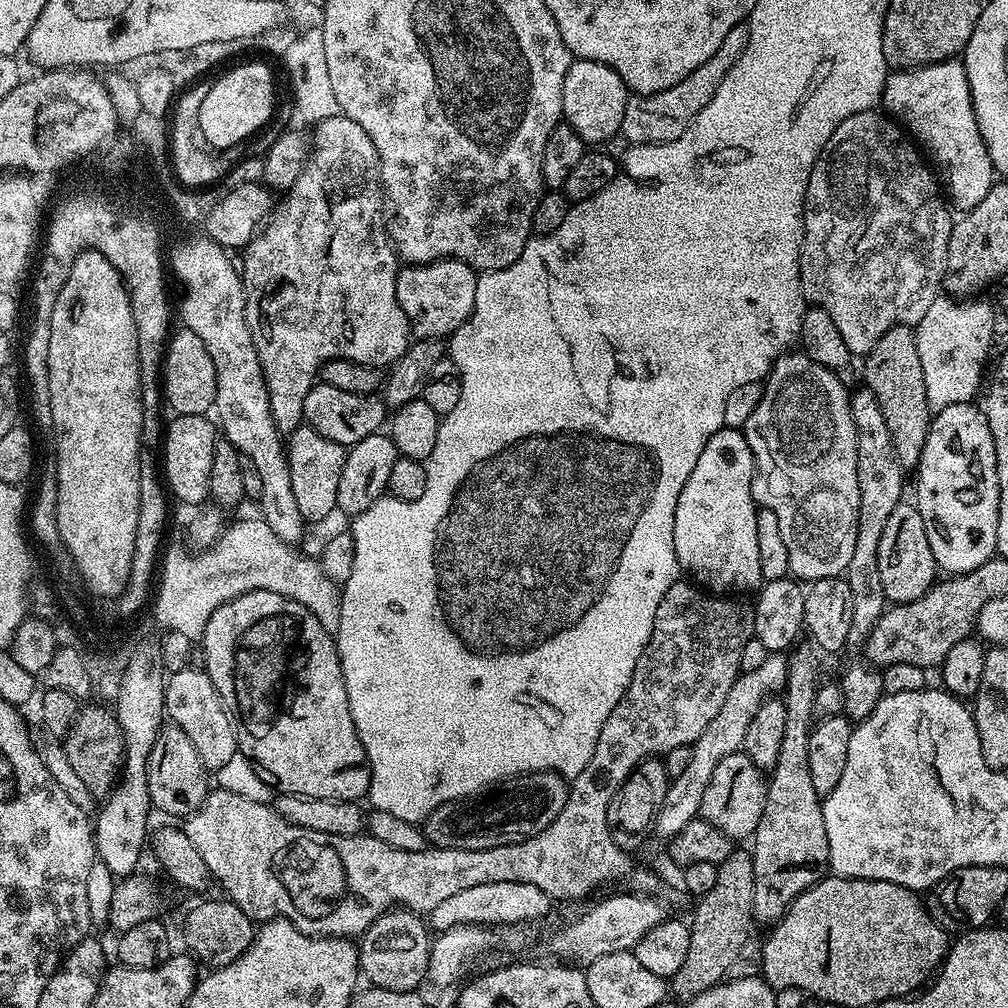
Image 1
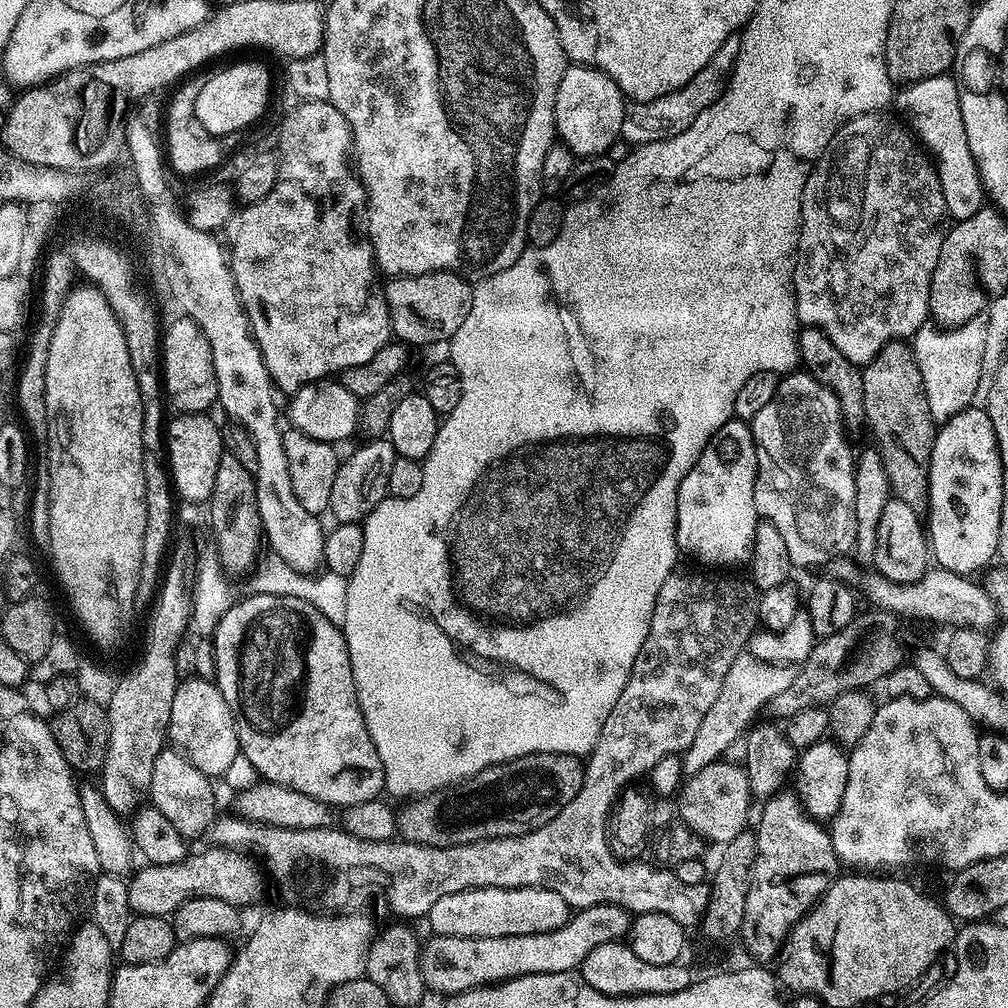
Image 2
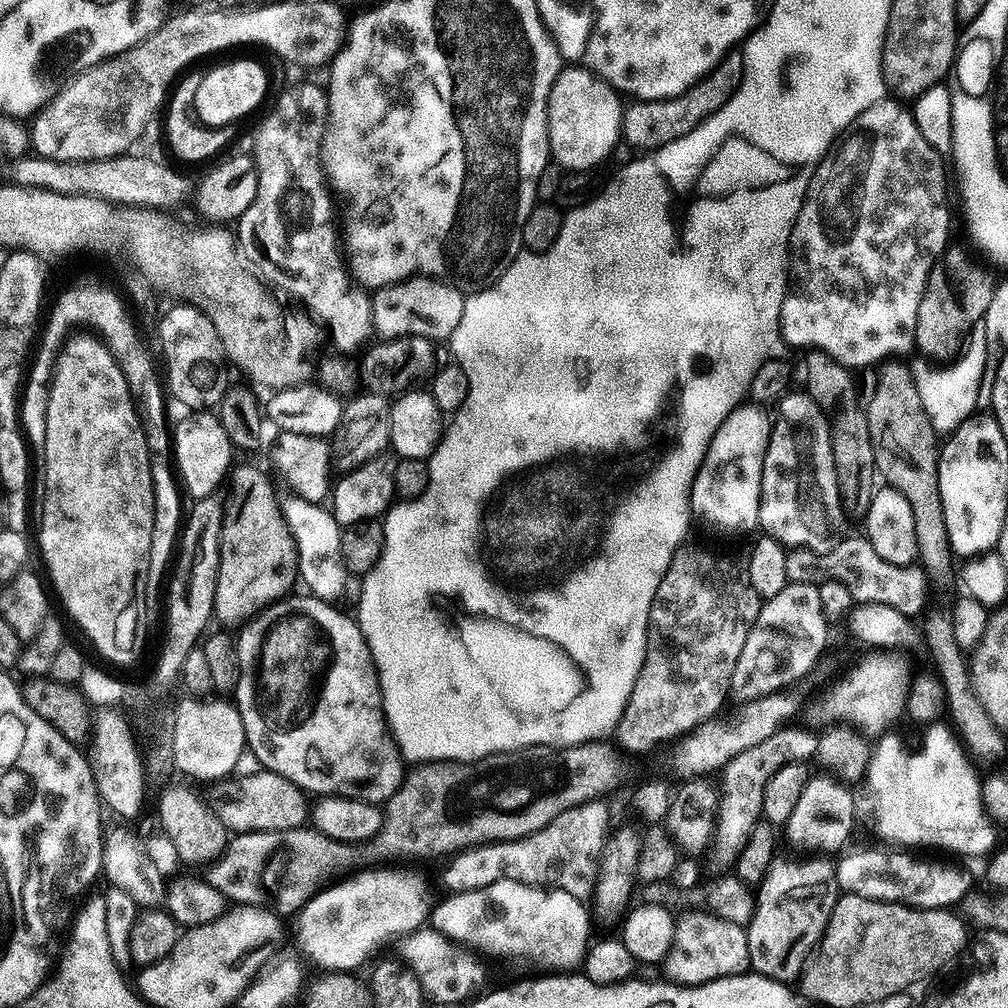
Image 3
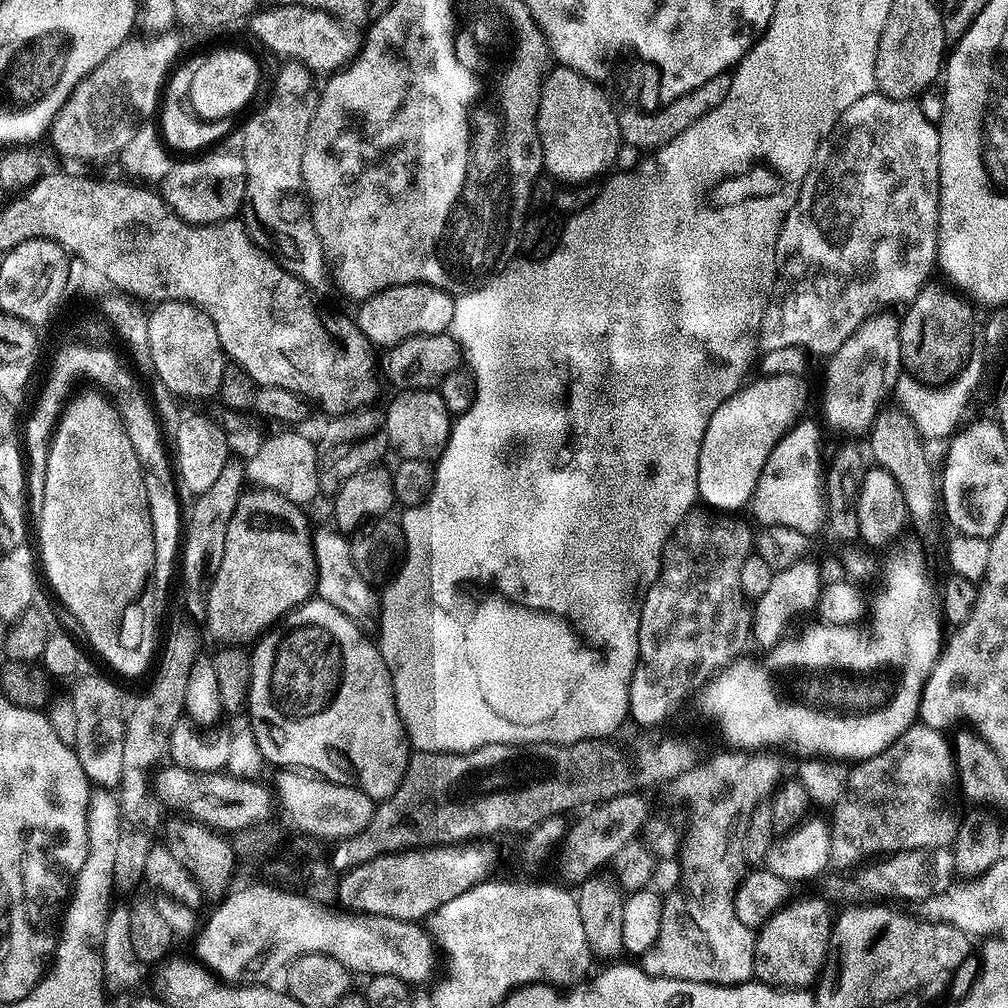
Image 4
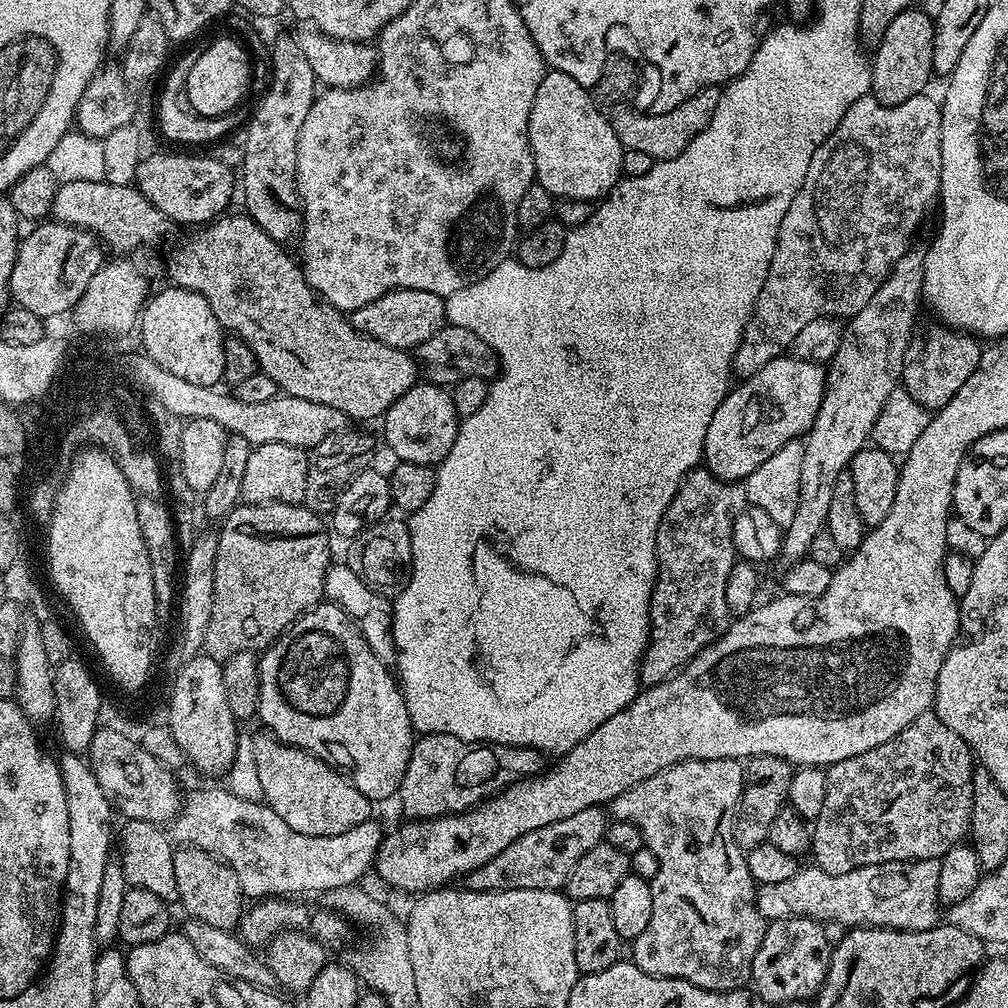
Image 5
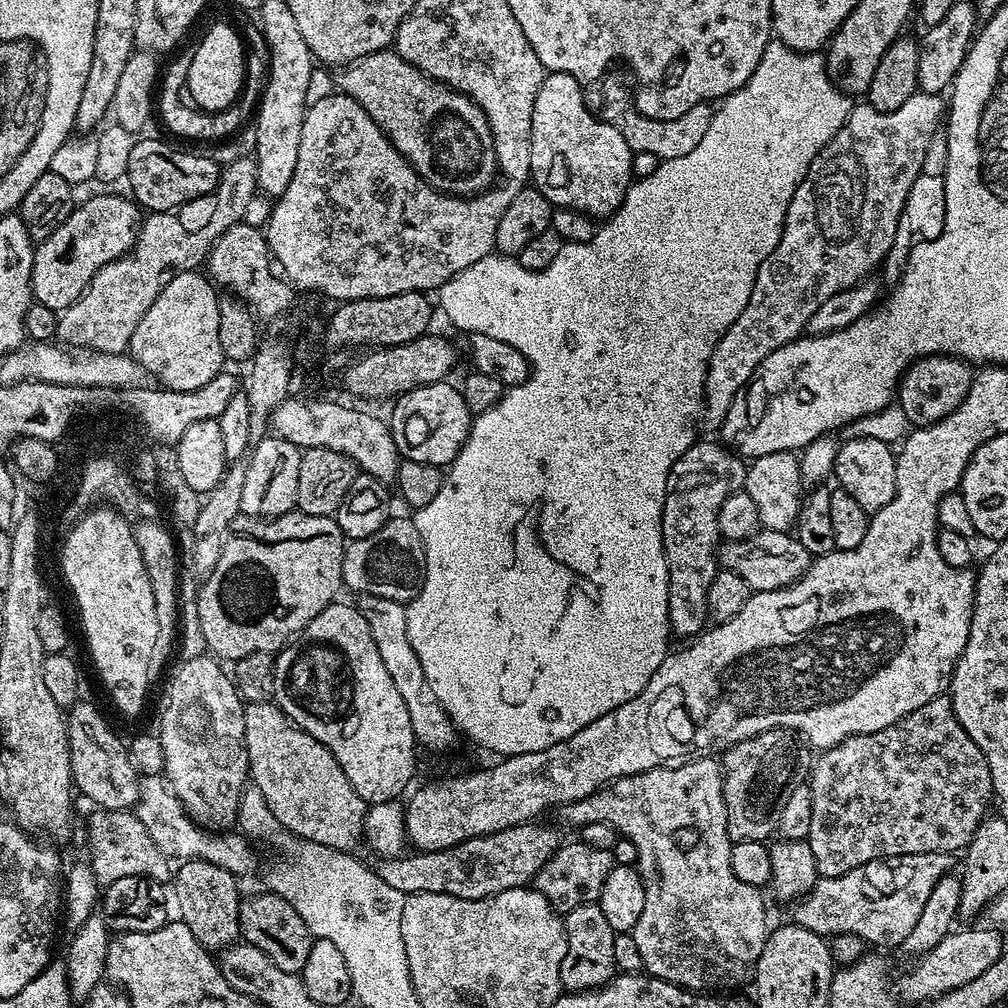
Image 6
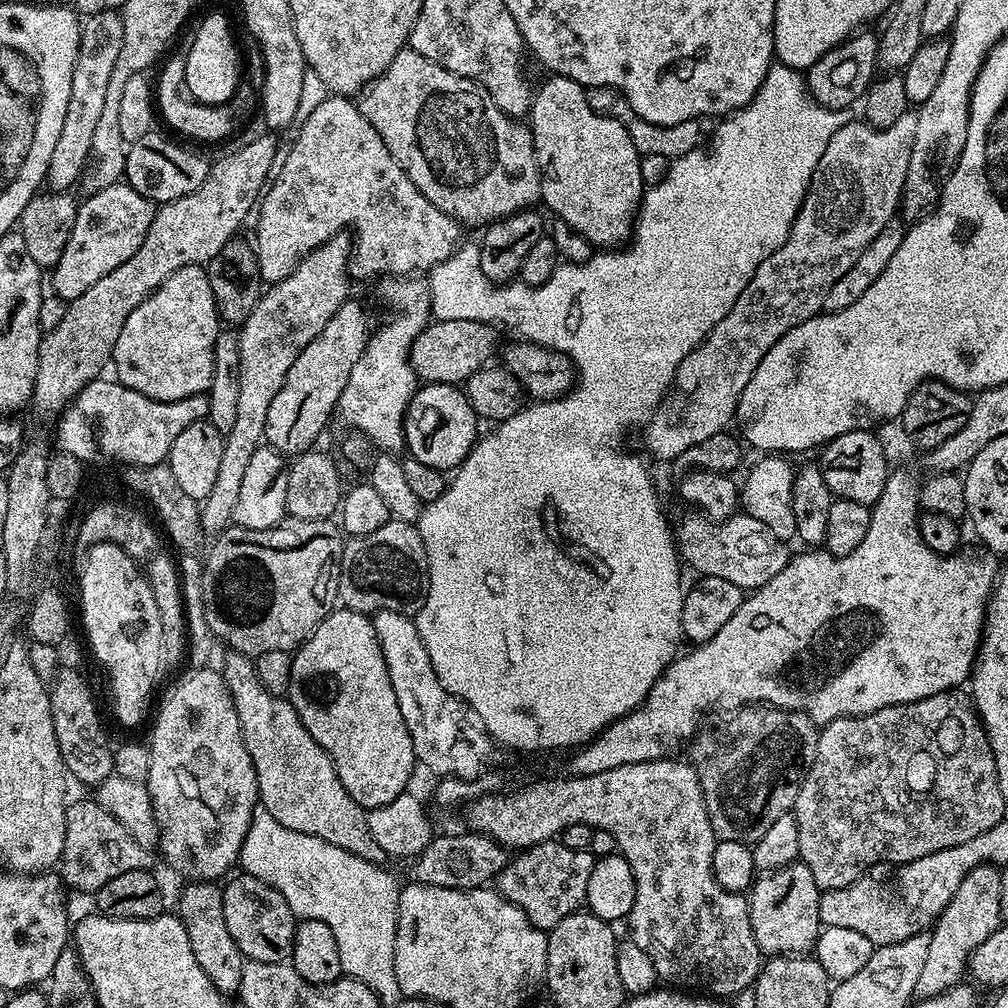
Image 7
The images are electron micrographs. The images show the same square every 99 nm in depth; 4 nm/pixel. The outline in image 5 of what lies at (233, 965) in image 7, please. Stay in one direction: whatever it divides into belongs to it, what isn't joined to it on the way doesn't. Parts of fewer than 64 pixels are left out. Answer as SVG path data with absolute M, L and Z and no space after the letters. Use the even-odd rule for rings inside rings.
M195 846L177 847L172 857L178 904L188 911L187 915L212 927L235 929L246 911L246 897L234 869L206 850Z

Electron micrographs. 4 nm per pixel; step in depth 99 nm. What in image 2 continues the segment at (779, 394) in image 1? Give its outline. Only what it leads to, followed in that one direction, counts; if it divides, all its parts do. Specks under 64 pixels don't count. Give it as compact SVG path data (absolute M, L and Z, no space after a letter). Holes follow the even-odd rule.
M797 370L787 373L781 379L778 390L762 410L753 416L750 421L752 439L756 441L756 485L754 486L754 506L756 515L761 521L772 524L782 534L782 539L786 541L786 550L790 550L790 558L793 565L804 568L812 568L815 564L827 565L829 562L851 553L856 546L856 523L854 522L854 474L856 466L854 463L854 451L848 446L844 419L840 417L840 407L834 394L822 382L818 382L809 372Z

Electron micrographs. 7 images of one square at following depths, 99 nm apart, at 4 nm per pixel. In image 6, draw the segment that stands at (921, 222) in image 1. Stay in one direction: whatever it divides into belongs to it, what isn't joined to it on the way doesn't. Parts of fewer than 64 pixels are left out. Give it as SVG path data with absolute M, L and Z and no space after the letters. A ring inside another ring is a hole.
M919 90L904 105L898 106L898 110L889 112L879 112L874 110L874 106L860 102L853 107L842 130L838 130L838 134L834 134L830 143L817 154L806 178L802 178L798 190L794 190L794 198L786 210L782 238L774 254L762 262L750 302L746 302L746 310L742 310L734 326L722 334L708 363L708 377L704 383L706 407L702 420L712 430L719 429L723 424L730 410L730 402L734 402L734 398L746 387L762 358L774 354L778 346L786 346L801 335L808 327L810 314L814 314L814 310L818 310L826 298L834 298L834 294L856 287L861 280L871 277L875 268L877 271L883 265L884 256L890 250L898 230L898 218L902 218L902 206L906 206L914 178L918 178L922 170L926 150L930 142L937 139L939 132L936 131L939 128L941 131L945 116L945 97Z

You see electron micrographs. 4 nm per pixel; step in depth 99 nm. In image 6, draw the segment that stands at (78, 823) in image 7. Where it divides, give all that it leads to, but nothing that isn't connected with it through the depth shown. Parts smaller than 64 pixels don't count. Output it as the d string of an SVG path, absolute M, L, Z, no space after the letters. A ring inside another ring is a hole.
M107 810L93 811L88 820L88 856L87 863L92 866L92 873L96 875L96 882L107 886L110 882L118 882L118 878L134 878L144 876L147 880L161 882L169 879L169 857L158 850L158 845L150 834L146 834L146 826L137 818L135 811L121 810L109 812Z

